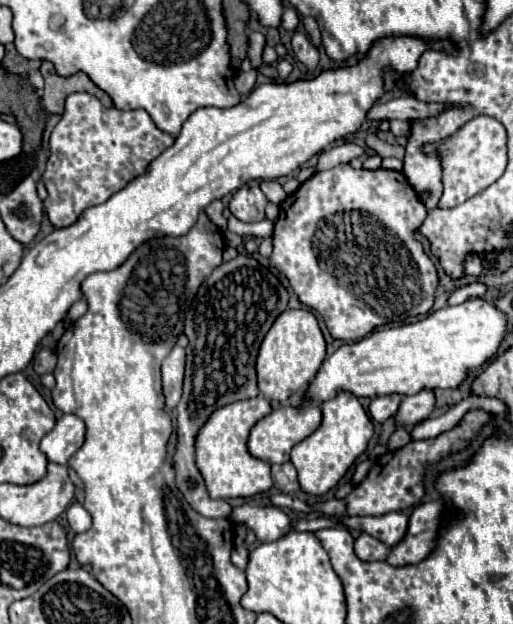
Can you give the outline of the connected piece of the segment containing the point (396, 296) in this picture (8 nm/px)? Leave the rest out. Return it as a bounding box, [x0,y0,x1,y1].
[271,163,439,343]

